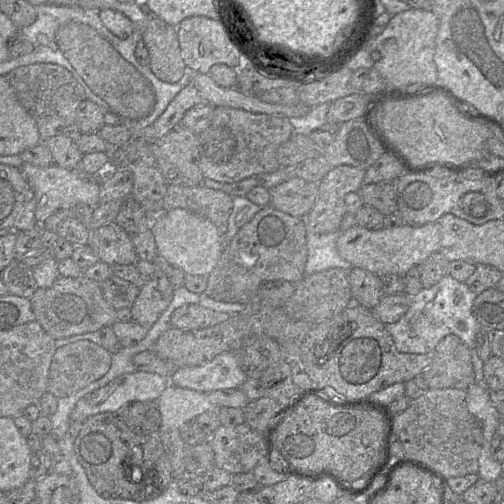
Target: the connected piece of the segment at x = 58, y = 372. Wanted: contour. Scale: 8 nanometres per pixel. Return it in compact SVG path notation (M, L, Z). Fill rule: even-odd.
M80 340L58 347L52 357L47 391L56 398L68 397L102 378L110 369L112 354L103 346L90 340Z

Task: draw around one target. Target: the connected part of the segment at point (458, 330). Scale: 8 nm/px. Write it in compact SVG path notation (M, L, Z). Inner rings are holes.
M445 275L431 288L422 288L410 298L407 312L395 323L385 324L396 349L401 353L431 355L437 344L447 335L456 335L471 349L475 383L484 384L484 362L474 351L474 340L480 325L472 315L472 305L477 294L465 282Z

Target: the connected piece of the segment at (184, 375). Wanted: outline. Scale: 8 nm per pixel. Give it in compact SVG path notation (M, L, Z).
M225 352L199 365L176 368L170 376L171 384L202 393L240 388L247 376L236 352Z

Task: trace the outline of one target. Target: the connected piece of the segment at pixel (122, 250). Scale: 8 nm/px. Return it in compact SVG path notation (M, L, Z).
M115 222L91 230L89 246L99 261L110 266L135 265L138 260L131 236Z

